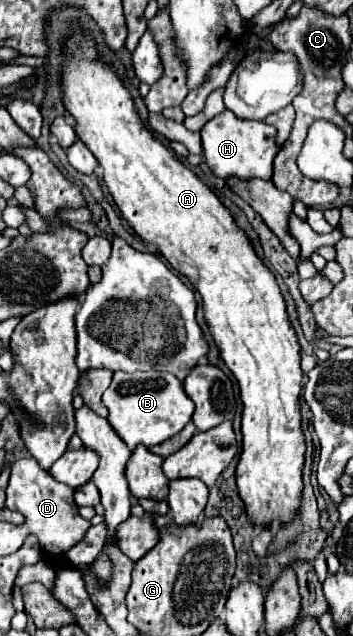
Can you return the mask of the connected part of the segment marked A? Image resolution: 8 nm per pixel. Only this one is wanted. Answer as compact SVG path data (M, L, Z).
M74 32L74 40L68 42L68 48L66 52L70 54L70 62L66 62L64 66L64 80L62 80L62 92L64 92L64 106L68 108L68 112L78 120L78 126L76 126L76 132L80 134L80 140L88 146L88 150L96 156L96 160L102 164L104 168L104 182L114 198L114 202L118 204L124 220L130 224L130 228L138 234L140 240L144 242L150 242L150 244L156 244L156 248L160 250L160 254L170 262L170 266L184 274L192 284L194 288L200 292L202 296L202 302L204 302L204 318L206 318L206 324L208 324L208 330L220 350L220 356L222 360L226 362L226 366L230 368L230 372L236 376L238 380L238 386L240 386L240 398L242 398L242 404L244 404L244 410L242 410L242 454L240 454L240 460L238 460L238 466L236 466L236 486L238 486L238 494L246 506L246 514L248 514L248 520L254 528L270 528L274 522L278 522L280 526L288 526L290 522L294 522L294 518L298 516L300 512L300 504L302 504L302 490L304 490L304 482L302 482L302 466L304 466L304 452L306 452L306 438L302 434L302 414L300 414L300 404L298 404L298 398L300 398L300 390L302 390L302 368L300 368L300 342L298 342L298 336L296 336L296 330L292 328L292 322L288 318L288 312L286 312L286 300L278 288L278 282L276 282L276 276L270 268L264 266L264 262L258 258L258 254L254 252L254 246L248 238L248 234L238 228L238 224L234 222L230 210L216 198L216 194L206 186L202 184L196 174L186 168L182 162L178 162L174 158L174 152L166 146L162 146L160 140L156 140L152 136L150 130L144 128L144 124L140 122L138 114L136 114L136 108L132 104L132 96L130 92L122 86L122 82L116 78L114 74L114 68L112 66L106 66L104 62L98 60L96 56L96 48L94 48L94 42L90 36L86 34L80 34L80 32Z

